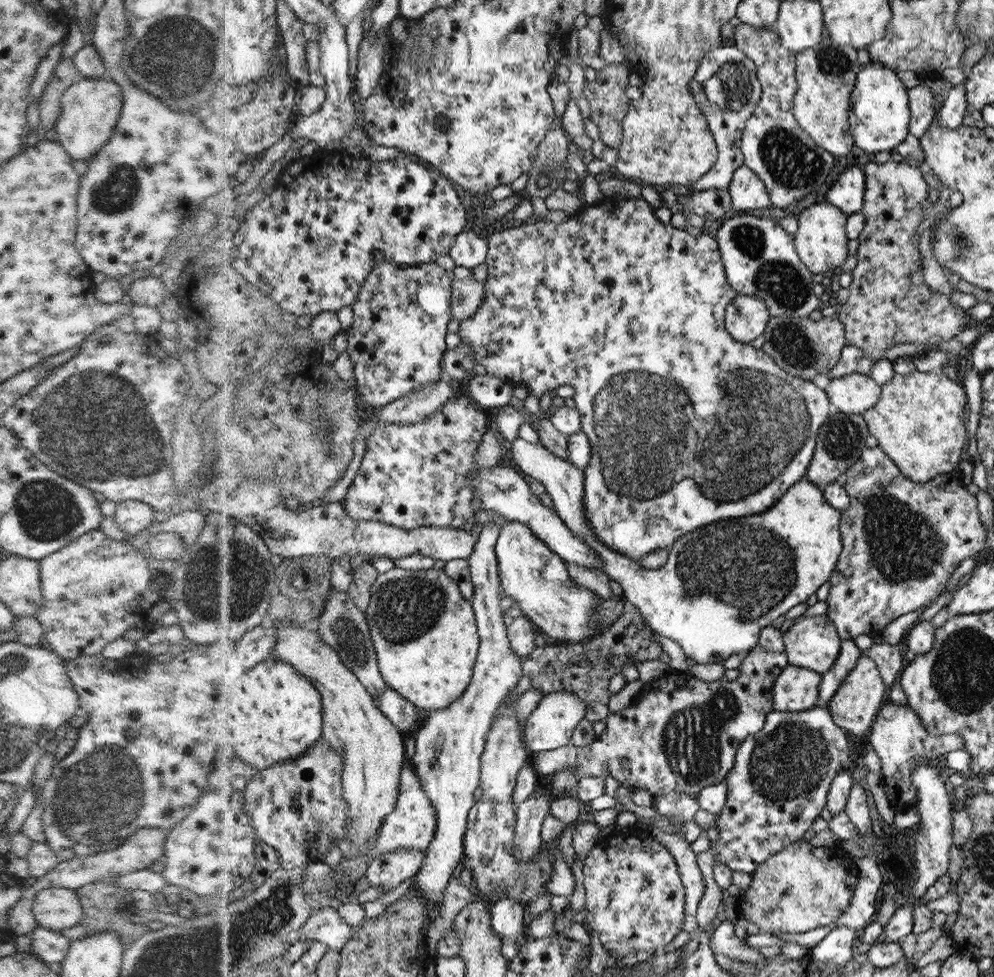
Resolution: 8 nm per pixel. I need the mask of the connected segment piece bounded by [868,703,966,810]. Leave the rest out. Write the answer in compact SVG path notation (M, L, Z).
M889 703L879 713L879 719L876 720L875 727L872 728L868 742L880 758L881 785L896 810L900 810L900 807L913 805L917 801L912 771L919 765L920 761L941 759L948 752L960 750L966 744L959 734L934 736L926 732L922 725L922 719L908 705L896 706L892 703Z

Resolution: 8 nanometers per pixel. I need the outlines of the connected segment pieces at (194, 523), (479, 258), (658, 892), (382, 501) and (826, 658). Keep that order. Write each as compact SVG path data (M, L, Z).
M192 508L176 515L169 515L168 520L161 523L154 522L149 527L149 532L153 535L158 535L161 531L174 532L182 537L187 547L194 546L200 538L205 520L205 514L201 509Z
M464 232L451 250L452 258L458 267L473 270L487 259L487 241L479 238L473 232Z
M637 825L627 828L621 828L616 826L617 829L613 831L610 835L603 836L596 843L596 846L589 852L583 860L583 875L584 875L584 888L585 888L585 905L583 912L585 912L585 922L592 927L592 930L596 932L602 946L610 953L611 961L622 960L628 952L654 952L658 954L664 950L664 947L673 940L674 936L678 934L683 928L683 922L685 919L685 888L683 887L683 882L681 881L680 875L678 874L677 864L674 860L672 854L667 849L665 844L658 842L653 836L651 836L650 829L644 826L644 828L639 829Z
M466 394L456 396L424 422L376 428L346 496L348 514L358 521L376 520L406 530L424 526L469 528L468 520L483 508L468 475L479 470L474 455L486 430L486 415Z
M827 614L796 621L783 633L783 641L789 665L812 669L820 675L831 670L842 650L842 638L835 628L834 621Z

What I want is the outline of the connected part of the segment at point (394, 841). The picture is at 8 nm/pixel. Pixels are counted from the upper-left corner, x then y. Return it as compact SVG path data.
M411 763L404 767L403 784L400 790L396 810L388 816L386 824L380 829L380 836L376 842L379 855L396 852L400 849L420 849L427 852L440 827L438 808L433 804L427 789L423 787L423 782Z

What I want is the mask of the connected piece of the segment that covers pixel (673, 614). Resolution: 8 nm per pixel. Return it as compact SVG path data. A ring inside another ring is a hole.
M516 437L511 442L510 450L512 450L511 458L514 465L518 465L518 468L521 468L521 470L525 472L528 479L540 482L540 484L545 487L545 491L550 495L553 502L553 508L558 513L558 516L564 521L564 524L576 534L576 536L579 536L587 544L587 547L590 547L597 554L599 561L603 562L603 566L601 566L602 570L604 570L611 580L615 580L622 586L624 597L641 612L646 625L654 633L658 633L660 636L665 636L666 638L670 638L670 640L674 640L674 642L678 642L687 658L695 660L698 664L722 663L729 656L732 656L732 654L744 654L745 652L750 651L751 648L754 648L756 643L759 642L759 636L762 634L764 626L770 626L772 620L776 620L778 616L786 614L793 606L800 603L806 603L808 598L810 598L810 596L812 596L828 578L831 578L835 572L835 568L838 566L839 556L843 552L842 530L839 528L839 524L842 522L842 512L839 509L834 508L831 504L828 504L826 497L822 496L820 488L816 488L813 483L810 483L804 478L790 487L786 491L786 494L784 494L770 510L766 510L766 512L758 514L758 516L720 519L716 522L706 524L696 531L688 532L686 535L682 536L679 541L673 544L672 547L669 547L669 559L663 567L647 569L641 567L638 561L633 561L631 558L608 548L594 536L594 533L587 523L587 518L585 518L585 508L583 508L584 475L582 468L576 468L575 465L568 462L563 457L557 457L555 453L544 447L541 443L534 444L520 437Z

